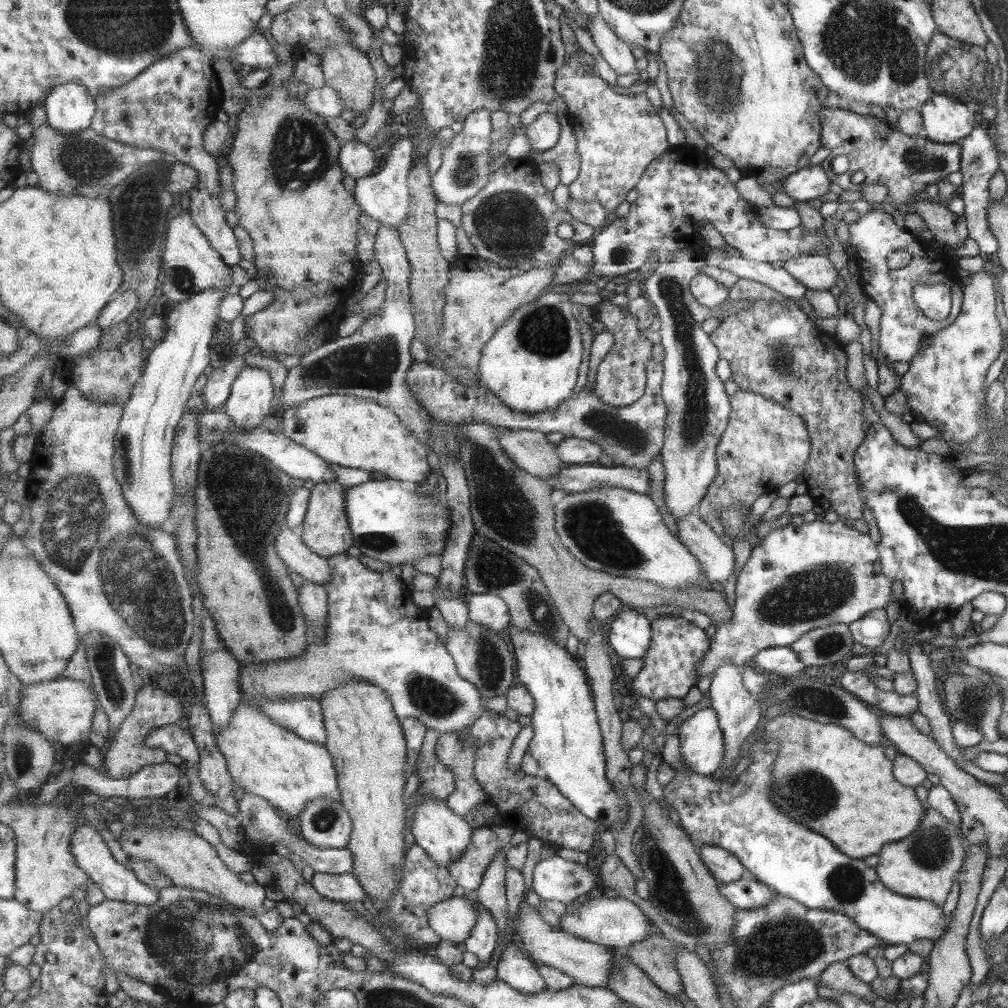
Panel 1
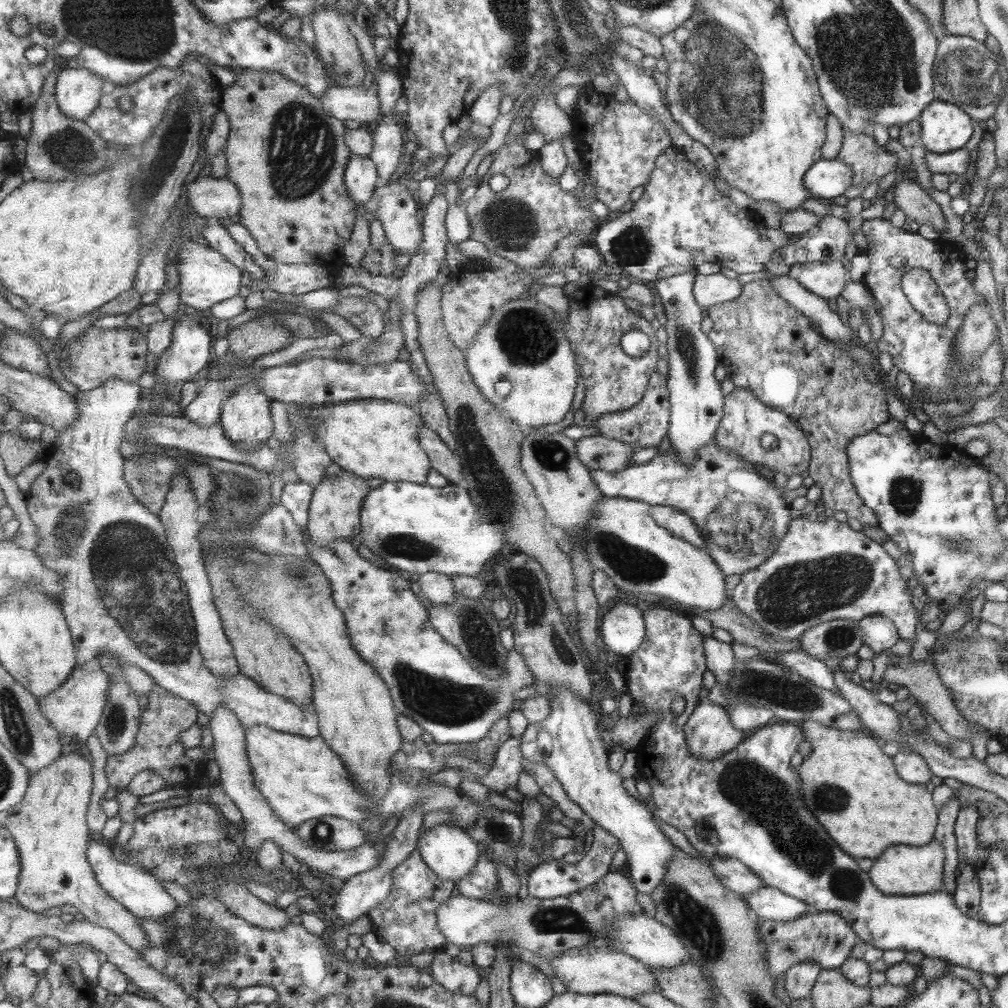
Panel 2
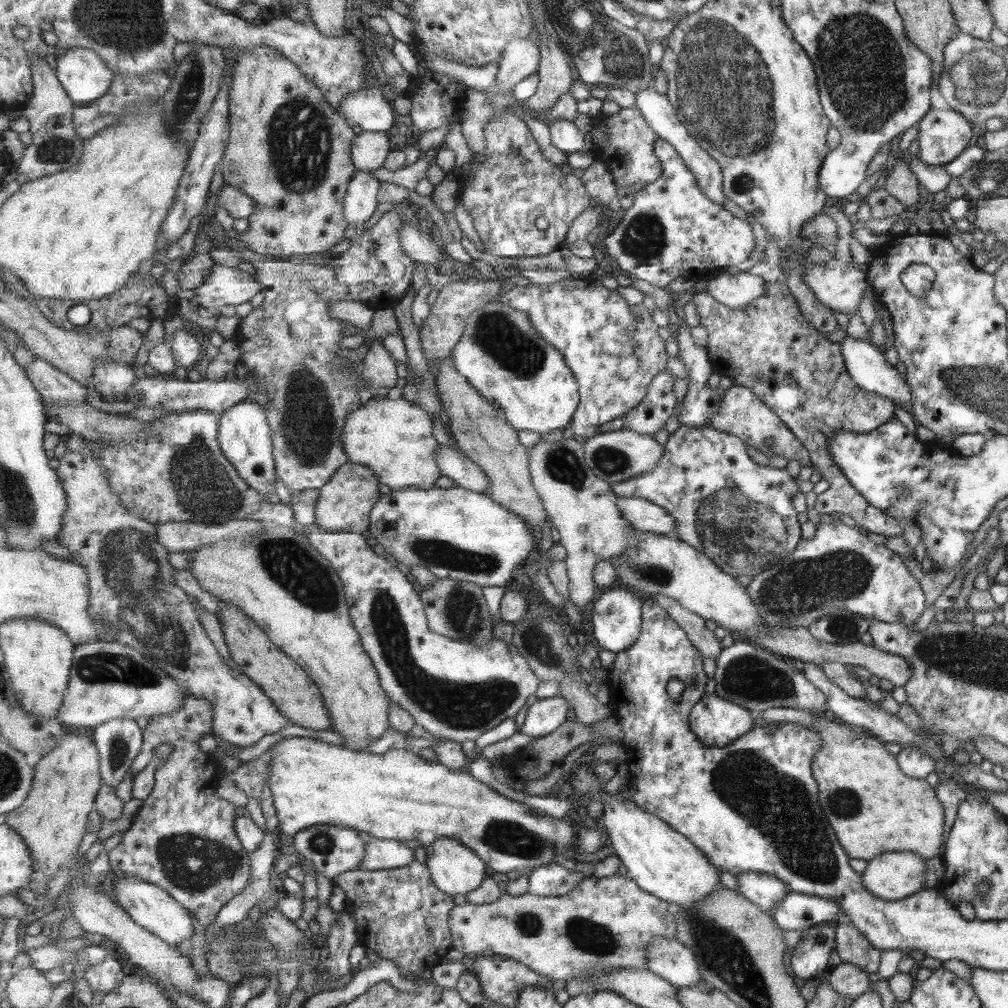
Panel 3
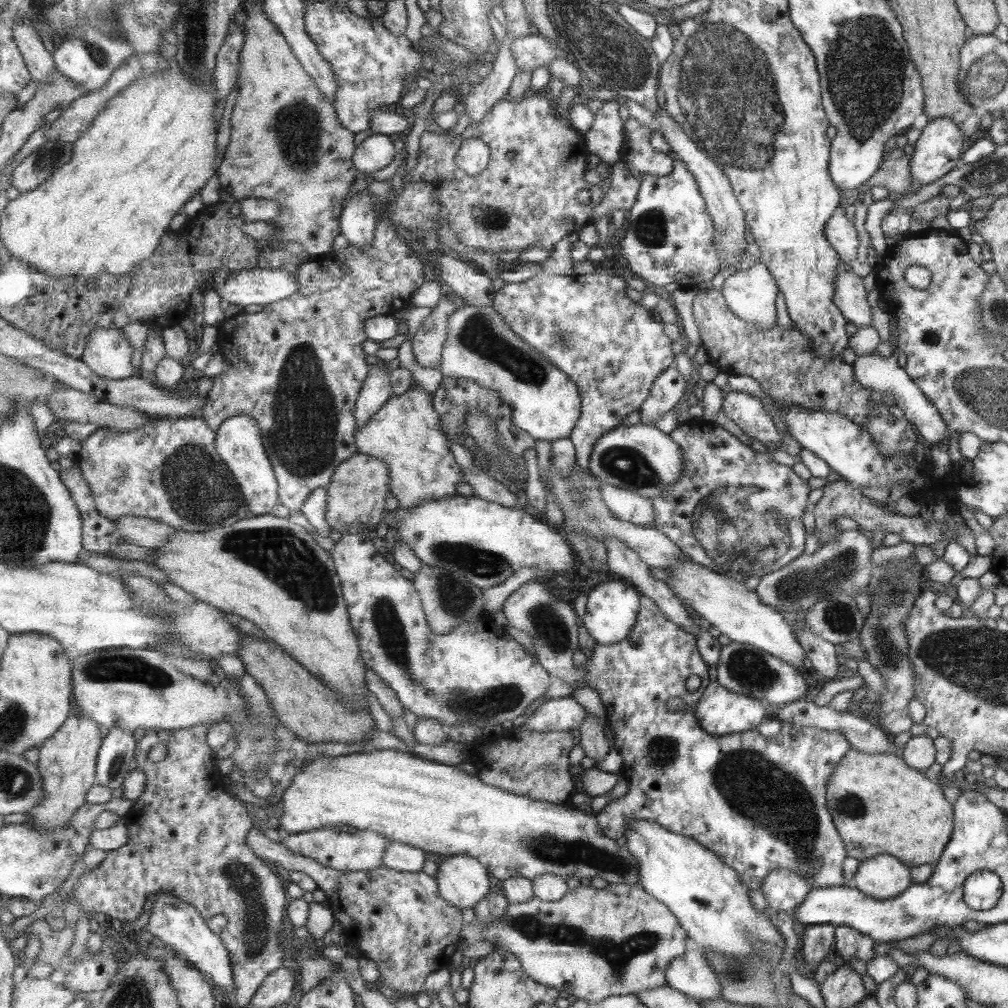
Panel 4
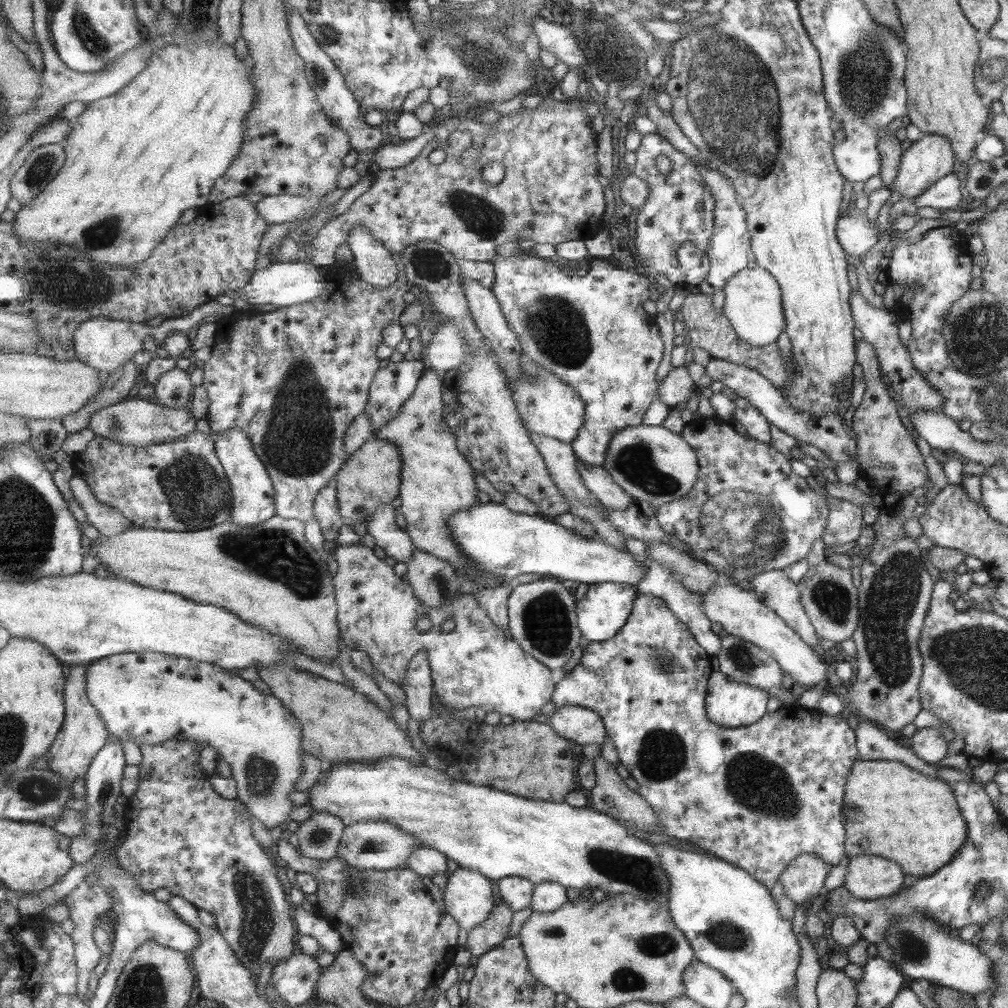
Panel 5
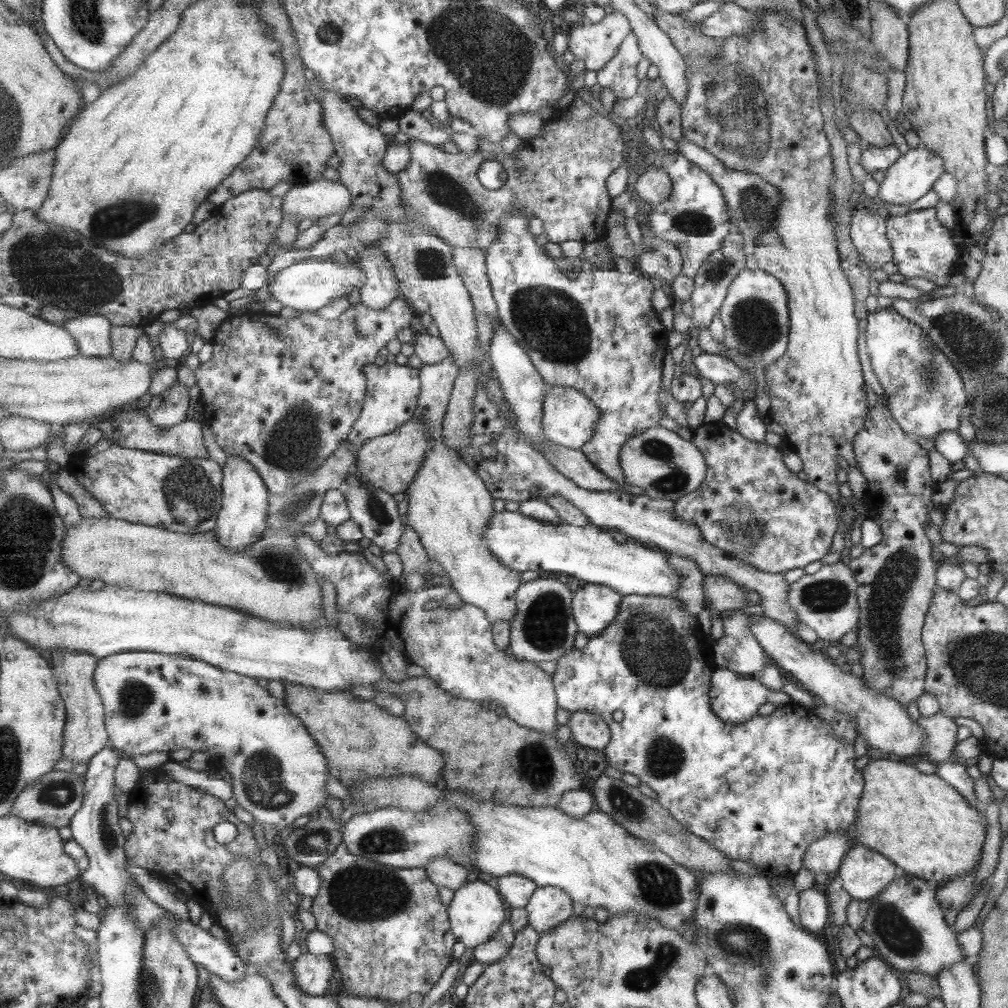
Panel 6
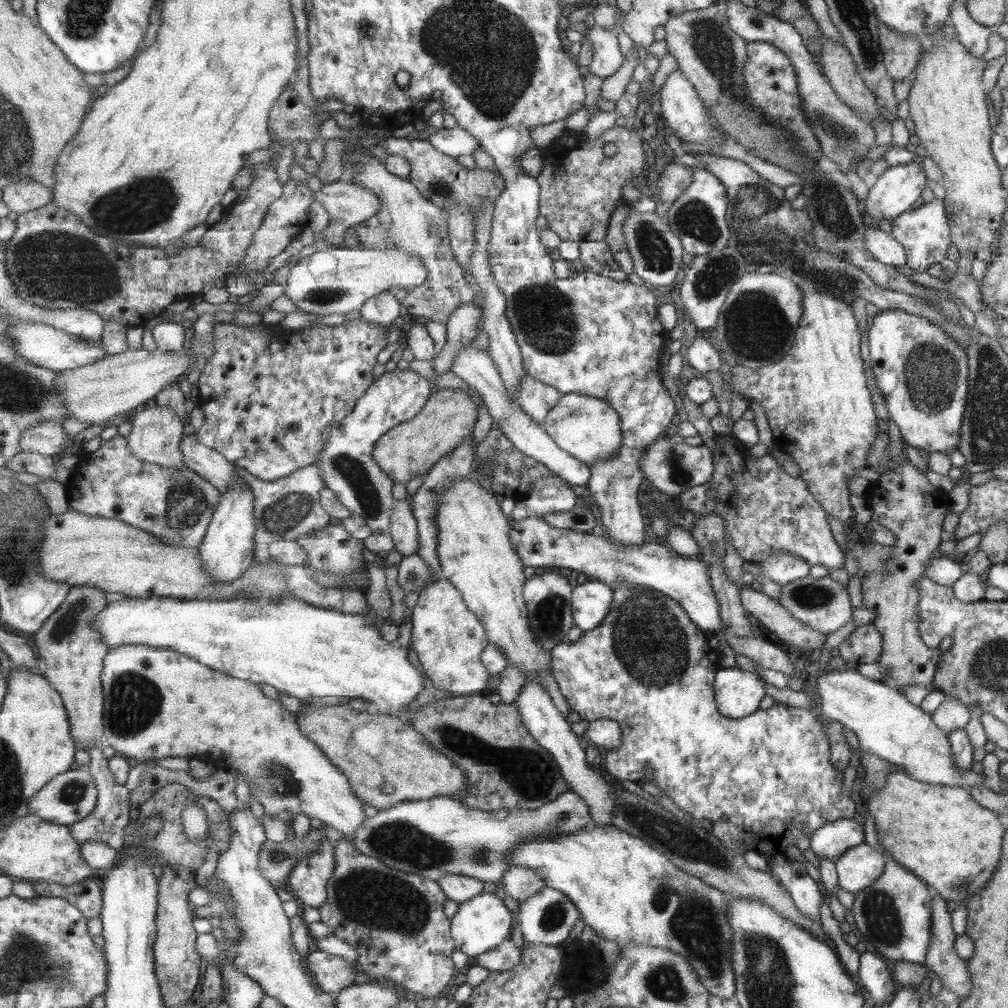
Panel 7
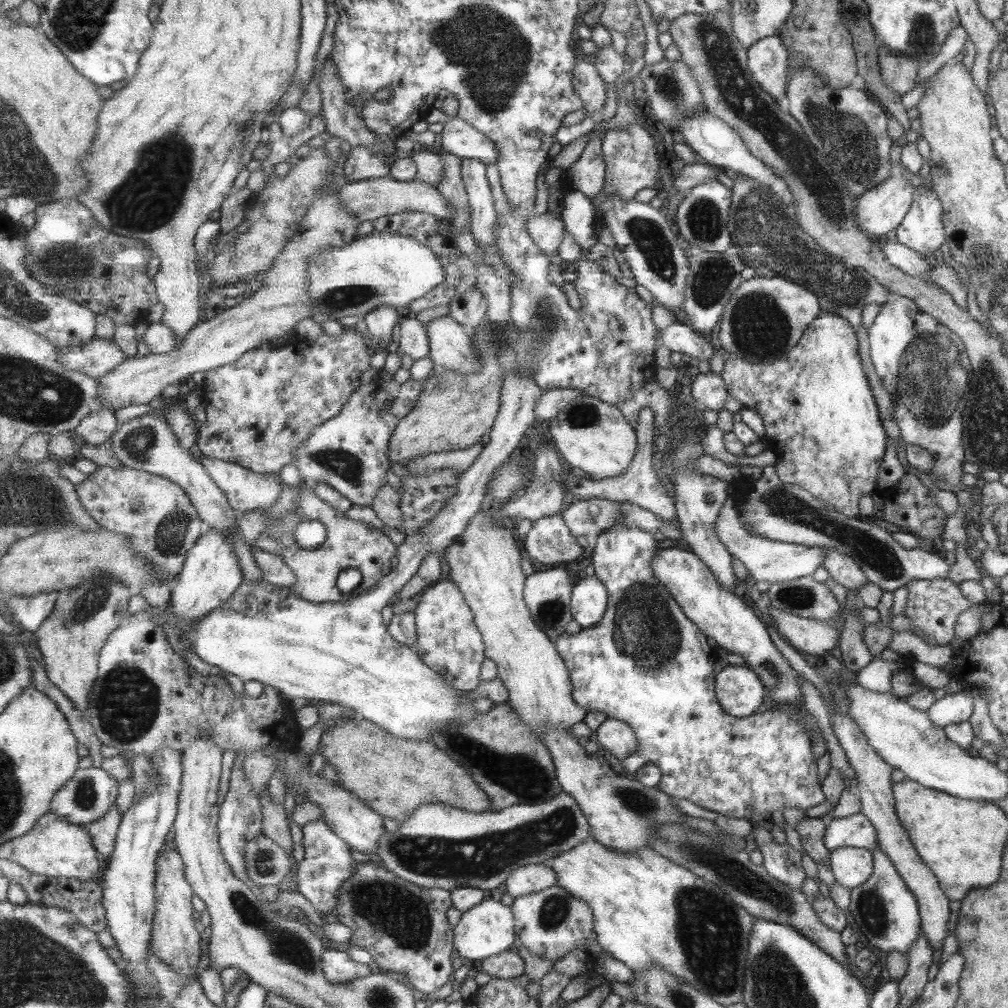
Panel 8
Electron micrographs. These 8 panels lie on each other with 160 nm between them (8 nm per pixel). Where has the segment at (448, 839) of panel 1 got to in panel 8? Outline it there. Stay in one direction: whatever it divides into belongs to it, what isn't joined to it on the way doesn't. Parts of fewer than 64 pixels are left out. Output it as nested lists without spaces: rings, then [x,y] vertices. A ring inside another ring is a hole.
[[[489,894],[476,907],[463,913],[459,924],[454,928],[454,944],[465,962],[483,961],[501,952],[514,950],[519,944],[519,938],[512,905],[501,904],[498,897],[491,898]]]

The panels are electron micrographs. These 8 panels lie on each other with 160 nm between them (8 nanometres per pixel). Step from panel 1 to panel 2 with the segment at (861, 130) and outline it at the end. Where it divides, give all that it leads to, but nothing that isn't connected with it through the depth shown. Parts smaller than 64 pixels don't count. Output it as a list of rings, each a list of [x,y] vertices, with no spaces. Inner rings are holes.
[[[841,127],[841,133],[843,133],[843,140],[841,140],[841,146],[838,150],[836,160],[849,166],[849,171],[855,175],[856,186],[859,186],[862,182],[865,182],[865,184],[875,182],[875,180],[881,179],[890,172],[900,173],[897,170],[896,156],[875,144],[872,136],[853,134],[853,132],[849,132],[847,128],[843,127]],[[964,148],[944,152],[945,154],[933,154],[926,150],[923,162],[927,170],[933,174],[964,174],[969,162],[973,162],[973,154]]]

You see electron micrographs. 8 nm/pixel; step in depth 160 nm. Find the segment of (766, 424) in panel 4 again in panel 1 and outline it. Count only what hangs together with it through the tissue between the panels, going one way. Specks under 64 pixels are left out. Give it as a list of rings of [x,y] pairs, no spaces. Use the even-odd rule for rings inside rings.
[[[738,390],[730,397],[728,426],[716,447],[718,475],[708,487],[695,513],[719,537],[724,535],[720,514],[734,504],[750,508],[763,492],[795,480],[804,471],[811,451],[811,437],[800,416],[757,393]]]

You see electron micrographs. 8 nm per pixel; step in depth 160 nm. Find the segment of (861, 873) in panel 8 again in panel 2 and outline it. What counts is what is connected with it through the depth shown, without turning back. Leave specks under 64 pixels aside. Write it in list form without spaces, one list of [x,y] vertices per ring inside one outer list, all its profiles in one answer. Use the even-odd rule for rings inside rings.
[[[934,838],[921,846],[888,846],[868,870],[871,881],[882,893],[893,896],[921,895],[943,889],[944,848]]]

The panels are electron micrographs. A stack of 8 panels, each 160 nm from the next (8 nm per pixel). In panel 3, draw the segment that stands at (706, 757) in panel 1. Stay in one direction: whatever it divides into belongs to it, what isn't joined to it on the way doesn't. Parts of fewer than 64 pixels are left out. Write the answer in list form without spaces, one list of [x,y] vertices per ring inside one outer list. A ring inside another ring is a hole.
[[[715,694],[704,695],[693,705],[688,724],[697,740],[711,748],[727,746],[751,728],[747,709]]]

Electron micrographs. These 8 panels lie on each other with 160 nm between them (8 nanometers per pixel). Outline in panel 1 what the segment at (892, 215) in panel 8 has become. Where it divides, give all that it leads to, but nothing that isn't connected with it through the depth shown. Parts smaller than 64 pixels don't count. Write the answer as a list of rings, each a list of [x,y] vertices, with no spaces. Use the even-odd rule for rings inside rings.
[[[932,94],[928,100],[921,106],[919,112],[922,122],[922,136],[935,144],[955,144],[961,141],[961,138],[968,136],[975,126],[973,120],[973,112],[969,112],[965,108],[965,104],[961,102],[953,102],[951,98],[943,96],[942,94]]]

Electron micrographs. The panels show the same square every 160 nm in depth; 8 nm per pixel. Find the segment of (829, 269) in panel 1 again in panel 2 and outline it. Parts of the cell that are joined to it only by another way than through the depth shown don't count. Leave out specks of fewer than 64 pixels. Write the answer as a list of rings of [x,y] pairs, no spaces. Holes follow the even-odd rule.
[[[841,261],[793,263],[786,275],[796,280],[811,294],[825,300],[835,299],[843,290],[845,281],[848,279]]]

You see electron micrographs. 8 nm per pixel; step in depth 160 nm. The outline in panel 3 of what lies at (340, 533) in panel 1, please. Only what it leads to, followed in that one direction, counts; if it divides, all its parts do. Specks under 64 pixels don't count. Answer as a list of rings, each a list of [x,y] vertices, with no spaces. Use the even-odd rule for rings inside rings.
[[[345,463],[333,478],[320,490],[316,506],[316,523],[327,532],[355,532],[368,535],[370,514],[374,504],[382,497],[379,490],[380,480],[365,464]]]

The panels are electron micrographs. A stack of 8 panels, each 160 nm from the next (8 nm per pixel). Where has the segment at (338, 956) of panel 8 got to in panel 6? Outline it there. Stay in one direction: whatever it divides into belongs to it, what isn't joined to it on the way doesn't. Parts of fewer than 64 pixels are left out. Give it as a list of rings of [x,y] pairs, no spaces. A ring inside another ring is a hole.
[[[303,953],[292,963],[296,984],[309,996],[321,996],[331,984],[335,964],[331,955]]]

